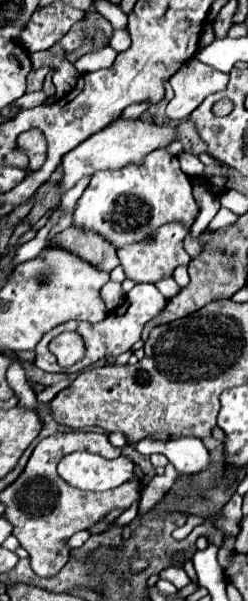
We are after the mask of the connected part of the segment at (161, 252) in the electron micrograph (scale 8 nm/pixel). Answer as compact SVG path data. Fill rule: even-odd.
M181 222L165 224L159 230L155 230L151 236L153 238L149 238L149 240L133 242L133 244L127 244L127 246L117 250L117 256L121 260L121 266L125 268L127 278L131 278L135 282L155 284L161 278L169 278L177 266L187 266L189 260L191 260L191 256L183 248L183 240L187 236L187 226L185 224L181 224Z

